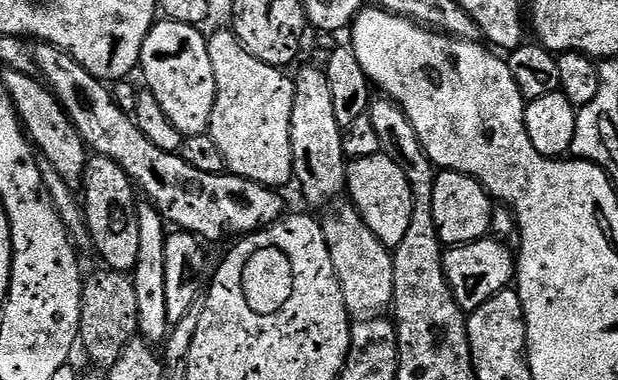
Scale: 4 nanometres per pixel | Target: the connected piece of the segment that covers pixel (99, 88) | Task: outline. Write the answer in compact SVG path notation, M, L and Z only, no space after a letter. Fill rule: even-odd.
M38 42L34 47L37 48L32 48L31 51L32 66L41 70L40 78L47 84L53 96L61 102L75 129L79 129L86 147L90 152L114 159L129 174L136 190L165 218L166 224L210 241L209 239L225 239L229 234L237 235L233 237L244 237L254 231L260 231L262 227L270 227L286 214L285 199L281 196L284 194L280 190L264 187L261 183L232 173L203 173L195 169L195 165L187 165L187 161L183 161L180 154L159 149L159 145L151 145L151 141L147 141L147 137L143 137L143 133L138 129L132 114L126 108L124 111L109 96L110 88L91 73L87 73L87 69L83 69L79 61L72 59L66 51L60 51L53 43Z

